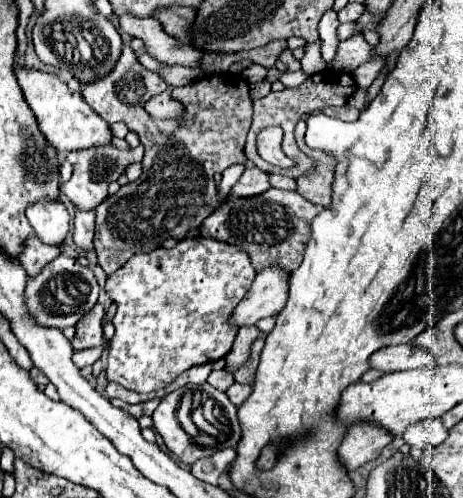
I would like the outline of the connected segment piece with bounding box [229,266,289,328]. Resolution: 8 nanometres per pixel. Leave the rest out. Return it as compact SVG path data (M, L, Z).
M277 266L259 272L251 290L233 310L229 318L231 326L235 328L253 326L261 318L277 316L287 300L287 278L289 274L285 274Z

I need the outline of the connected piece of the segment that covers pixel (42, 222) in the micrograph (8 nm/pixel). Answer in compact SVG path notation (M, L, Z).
M45 198L43 202L35 202L27 208L27 220L41 242L59 246L67 236L71 214L61 200L51 202Z

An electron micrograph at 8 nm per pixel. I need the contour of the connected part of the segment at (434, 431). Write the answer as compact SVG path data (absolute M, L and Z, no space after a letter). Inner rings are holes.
M439 418L423 420L423 422L411 424L403 432L403 438L405 438L405 442L410 446L410 455L418 462L419 466L423 466L421 460L424 457L424 450L439 446L447 438L447 430L445 430L445 426L441 424Z

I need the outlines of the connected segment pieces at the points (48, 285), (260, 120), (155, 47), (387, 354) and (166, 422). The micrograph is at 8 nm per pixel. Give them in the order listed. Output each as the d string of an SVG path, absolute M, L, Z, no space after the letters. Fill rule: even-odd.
M57 256L35 278L27 276L25 302L27 310L31 310L31 318L35 318L39 326L65 330L67 326L75 326L79 318L83 318L83 314L97 304L97 294L99 294L97 280L87 266L77 264L69 256Z
M323 70L319 74L313 74L309 76L301 86L297 88L285 88L281 92L269 92L265 98L259 98L253 102L253 122L251 122L251 130L249 130L249 136L246 138L245 143L245 155L247 160L251 160L259 170L267 172L267 174L283 174L283 176L291 176L291 178L297 178L301 174L305 174L307 170L311 170L313 166L313 160L307 158L295 144L293 140L293 128L297 124L299 118L303 118L305 114L311 114L311 112L321 112L323 108L327 106L343 106L347 102L347 98L355 92L357 84L355 84L355 78L351 74L343 74L343 72L337 72L337 70ZM267 126L281 126L285 136L283 136L283 152L287 158L295 160L295 166L293 168L277 168L277 166L271 166L267 164L265 160L261 160L261 156L257 154L257 134L267 128Z
M121 16L121 30L129 36L141 38L145 42L147 54L157 58L165 64L179 64L179 66L197 66L199 54L195 48L181 44L179 40L171 38L163 32L157 18L135 18L135 16Z
M401 344L401 346L387 346L387 348L377 350L369 358L369 364L371 368L387 374L387 372L433 366L435 358L423 348L411 348L409 344Z
M177 388L175 392L167 394L157 410L153 412L153 426L163 436L165 446L171 450L173 456L177 456L185 464L193 464L203 456L209 456L215 452L215 448L203 448L199 444L193 444L191 436L181 428L175 412L179 406L179 400L183 396L185 388Z

